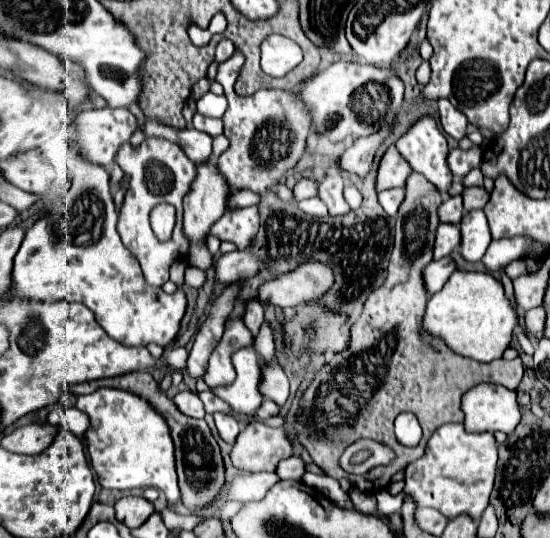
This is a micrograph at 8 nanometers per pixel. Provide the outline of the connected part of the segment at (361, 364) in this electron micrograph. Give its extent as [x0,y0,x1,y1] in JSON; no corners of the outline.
[296,172,522,492]

